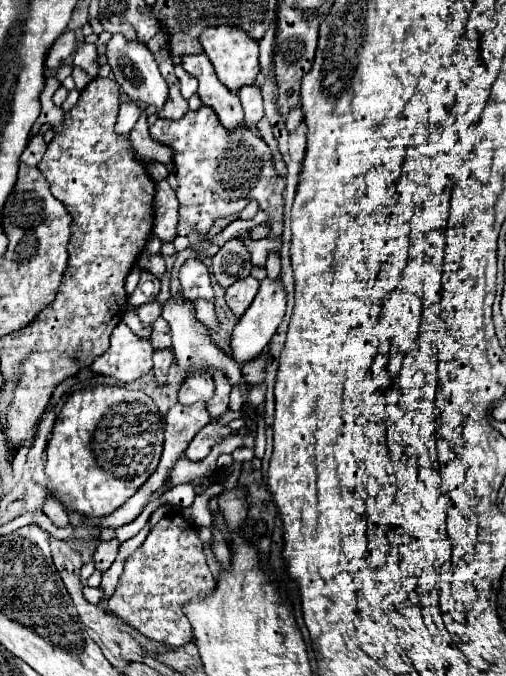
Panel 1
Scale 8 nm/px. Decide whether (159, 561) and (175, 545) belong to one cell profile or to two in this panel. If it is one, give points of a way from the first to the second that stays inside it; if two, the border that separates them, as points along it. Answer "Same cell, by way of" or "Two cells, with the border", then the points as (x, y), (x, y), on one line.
Same cell, by way of (170, 557)

